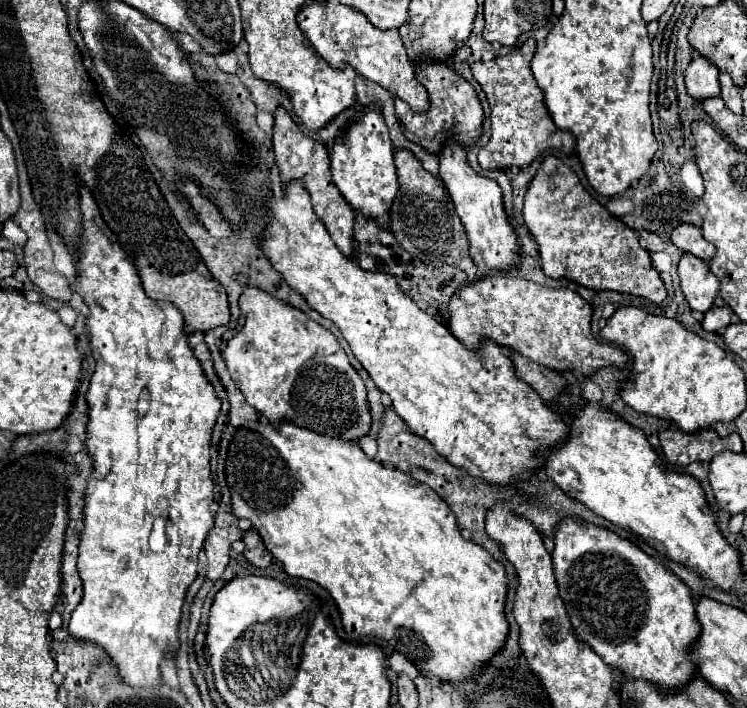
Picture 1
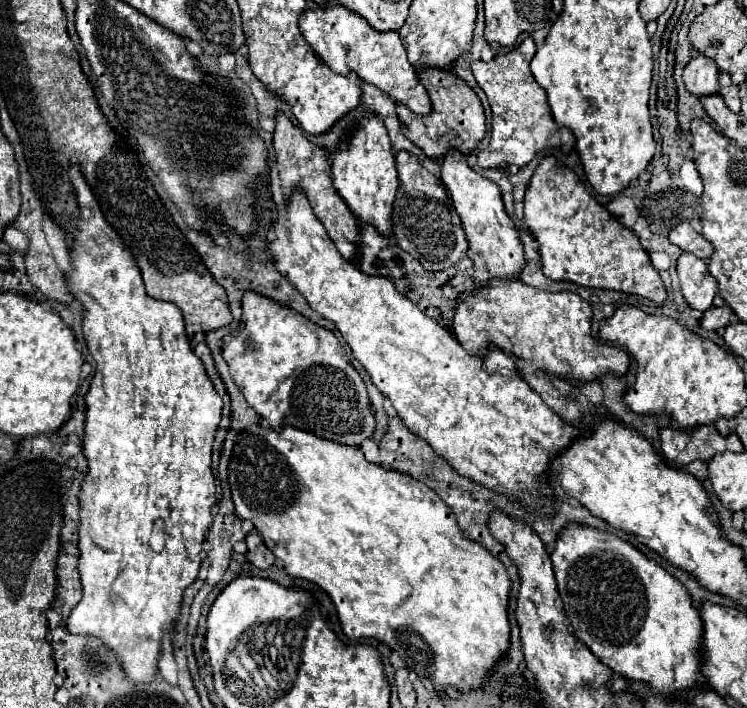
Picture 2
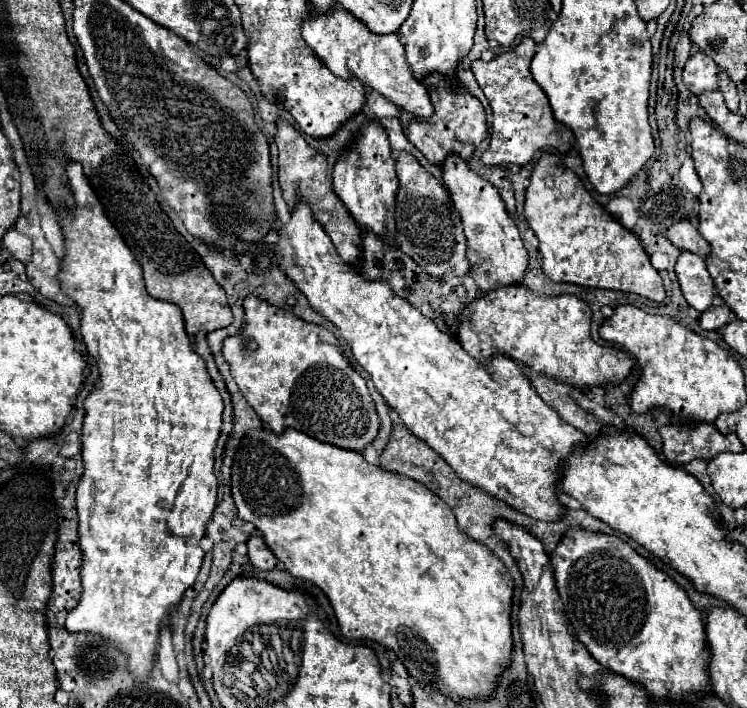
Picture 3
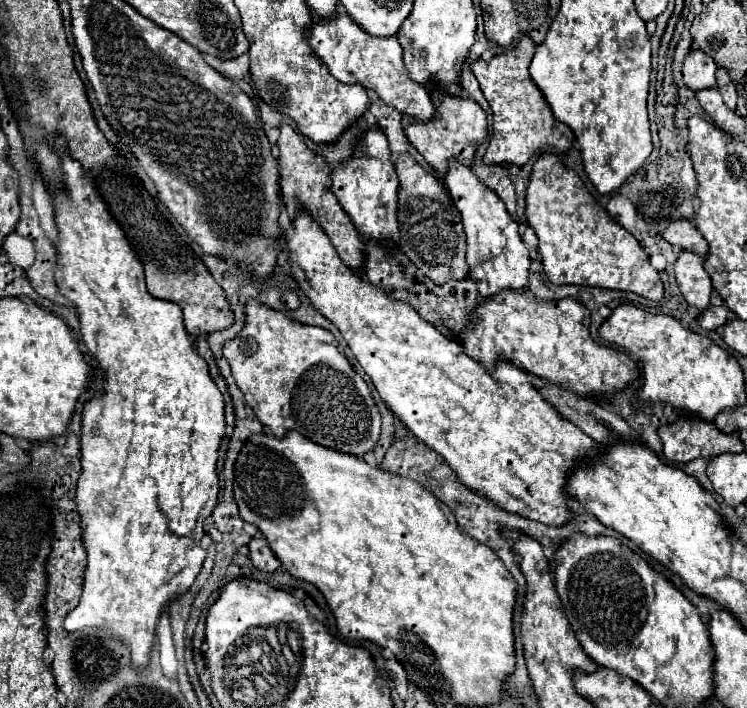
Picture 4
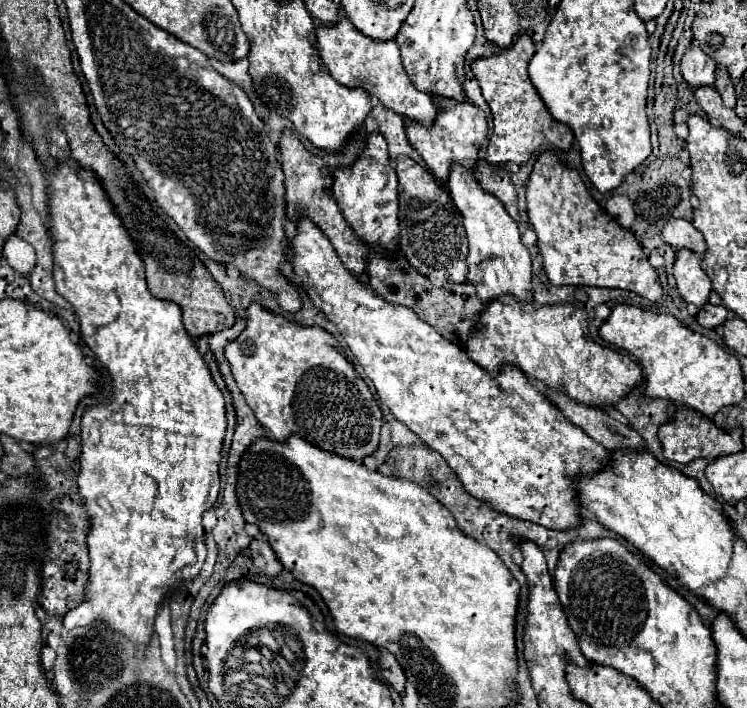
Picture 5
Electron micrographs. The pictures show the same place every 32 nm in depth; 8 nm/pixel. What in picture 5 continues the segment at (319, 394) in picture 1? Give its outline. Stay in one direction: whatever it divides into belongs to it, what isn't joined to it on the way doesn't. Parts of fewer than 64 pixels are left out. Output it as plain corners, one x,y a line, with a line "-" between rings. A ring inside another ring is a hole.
250,304
246,330
226,346
226,360
232,366
232,376
244,394
246,404
252,408
256,420
272,432
276,442
284,442
288,436
298,434
316,448
356,462
362,462
378,450
382,428
380,406
368,384
342,354
338,340
324,328
290,324
286,318
264,310
260,304

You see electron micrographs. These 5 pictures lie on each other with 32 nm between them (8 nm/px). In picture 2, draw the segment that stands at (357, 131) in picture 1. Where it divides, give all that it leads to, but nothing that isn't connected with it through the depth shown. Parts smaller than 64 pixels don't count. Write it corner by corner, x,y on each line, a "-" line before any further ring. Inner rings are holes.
368,114
358,130
348,138
348,142
342,142
338,150
332,154
332,180
334,188
340,194
342,200
346,200
346,206
352,210
356,220
360,224
374,226
380,234
390,236
392,234
392,204
398,190
398,172
394,166
394,152
388,140
388,132
380,118
374,114

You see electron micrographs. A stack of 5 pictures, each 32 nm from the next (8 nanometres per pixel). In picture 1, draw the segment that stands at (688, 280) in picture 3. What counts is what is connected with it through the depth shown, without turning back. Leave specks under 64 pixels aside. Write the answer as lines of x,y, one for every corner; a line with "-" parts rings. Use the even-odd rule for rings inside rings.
684,254
678,262
680,288
692,310
708,312
718,294
718,278
710,272
708,264
692,254

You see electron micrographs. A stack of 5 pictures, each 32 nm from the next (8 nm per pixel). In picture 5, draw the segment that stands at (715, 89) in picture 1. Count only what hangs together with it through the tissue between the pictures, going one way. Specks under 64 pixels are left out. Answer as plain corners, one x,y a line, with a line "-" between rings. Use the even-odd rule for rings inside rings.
690,46
682,56
682,76
692,86
712,86
714,84
714,70
716,62
706,56
698,46

